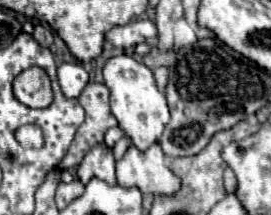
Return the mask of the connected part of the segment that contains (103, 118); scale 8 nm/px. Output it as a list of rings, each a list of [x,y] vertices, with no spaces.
[[[87,84],[79,96],[79,104],[85,108],[85,122],[79,126],[63,162],[57,166],[59,170],[79,166],[85,154],[97,144],[103,144],[105,132],[117,124],[109,110],[109,90],[105,84]]]

